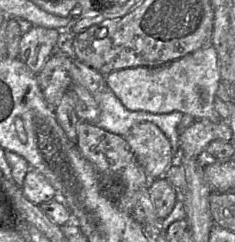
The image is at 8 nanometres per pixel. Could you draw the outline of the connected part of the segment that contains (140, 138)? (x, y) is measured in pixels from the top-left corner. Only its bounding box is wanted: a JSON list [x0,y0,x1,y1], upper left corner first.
[124,121,171,181]

